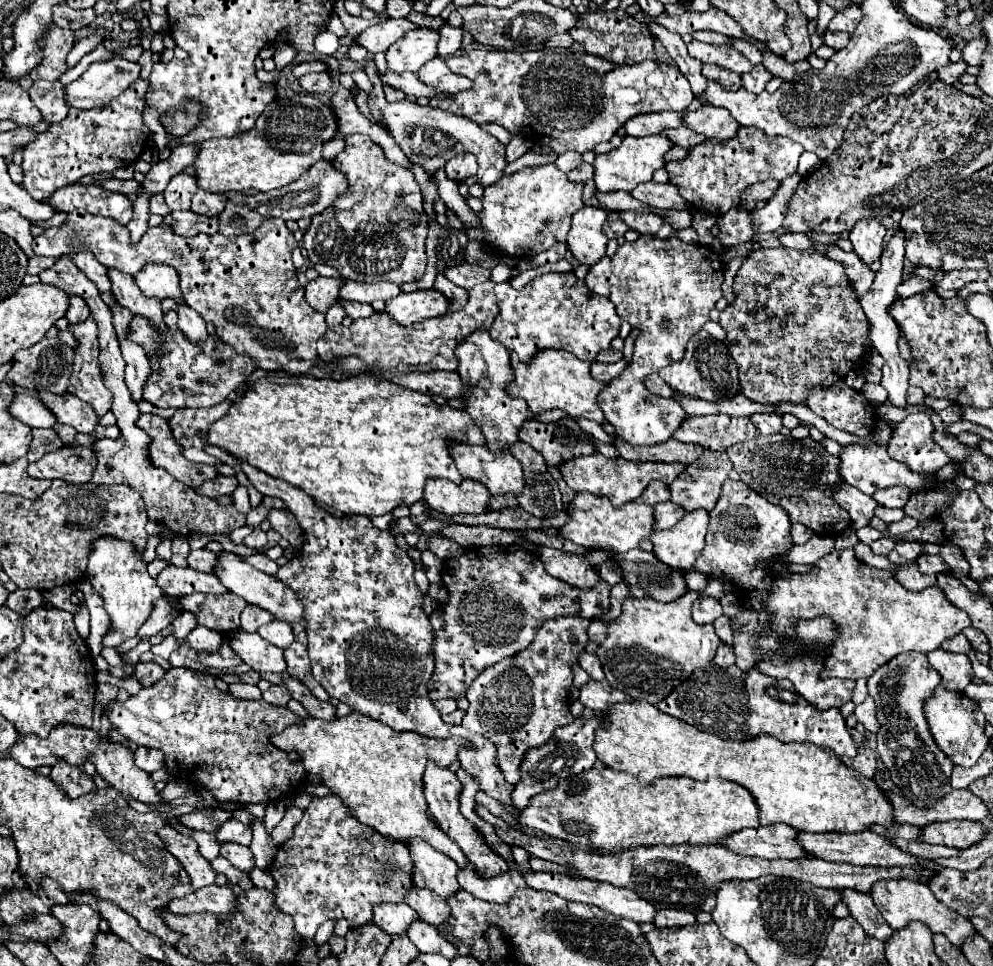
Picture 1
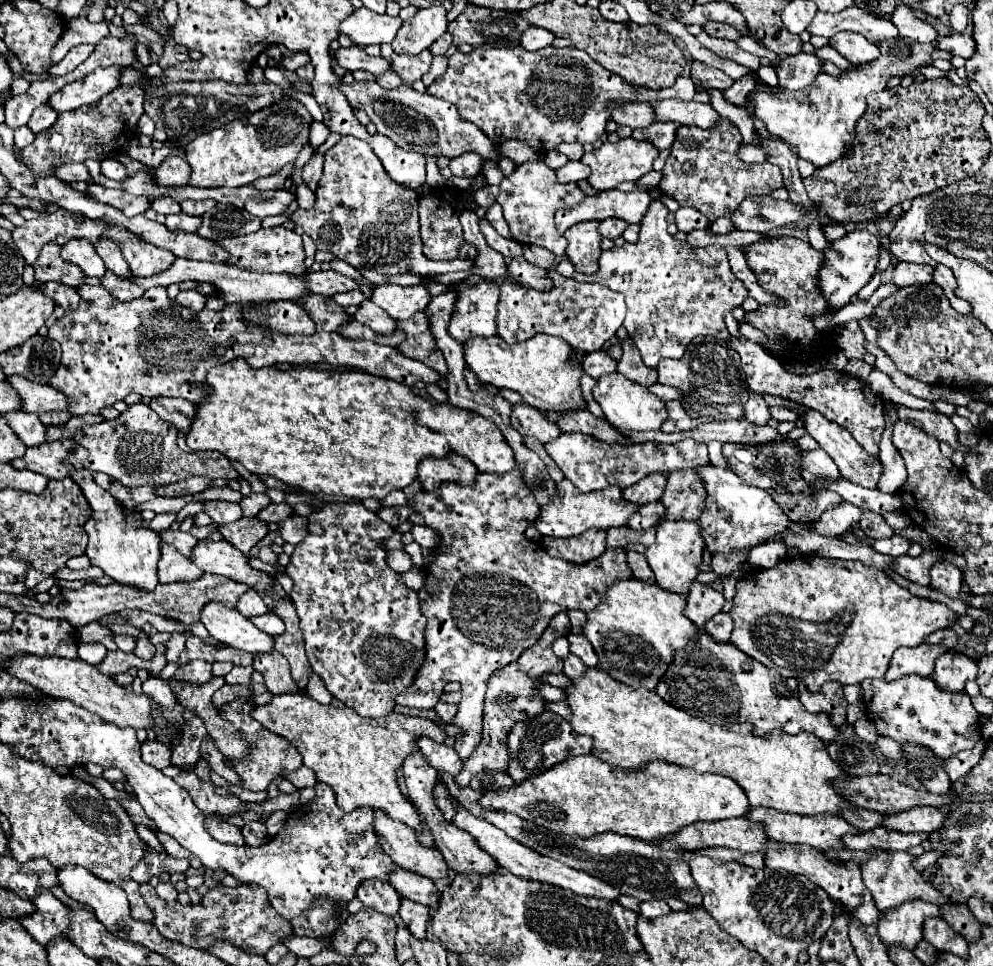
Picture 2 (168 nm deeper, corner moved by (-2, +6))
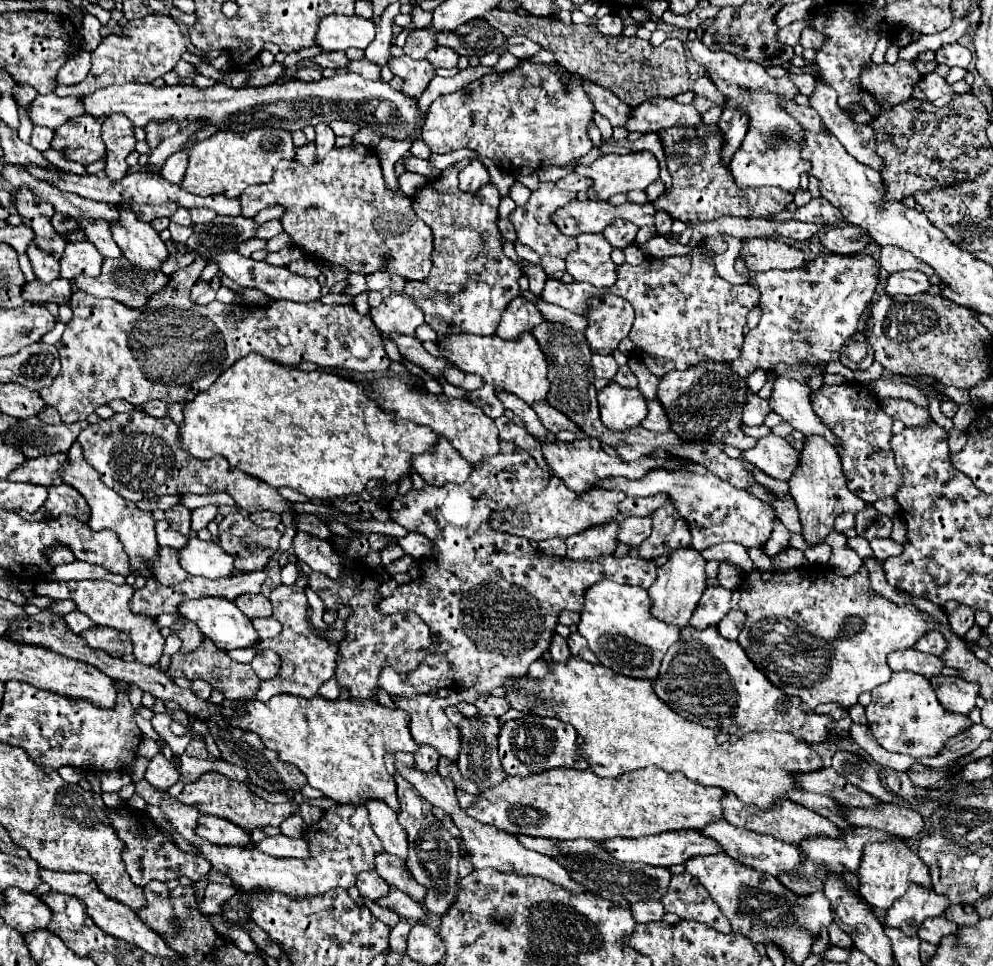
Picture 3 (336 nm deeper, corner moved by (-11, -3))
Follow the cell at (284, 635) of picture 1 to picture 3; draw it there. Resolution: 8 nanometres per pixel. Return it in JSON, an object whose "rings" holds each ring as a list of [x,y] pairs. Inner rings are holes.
{"rings":[[[268,617],[268,619],[254,619],[254,629],[258,631],[258,637],[260,639],[272,639],[272,637],[278,637],[282,627],[280,623],[274,619],[274,617]]]}

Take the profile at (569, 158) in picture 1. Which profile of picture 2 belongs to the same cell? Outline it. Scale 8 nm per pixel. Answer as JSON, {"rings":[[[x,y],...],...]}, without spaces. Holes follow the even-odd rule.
{"rings":[[[553,150],[553,152],[547,152],[547,154],[545,154],[545,158],[543,158],[543,162],[545,162],[547,166],[551,166],[553,170],[561,168],[561,166],[563,166],[567,160],[569,160],[569,158],[567,158],[565,154],[561,154],[561,152],[555,152],[555,150]]]}

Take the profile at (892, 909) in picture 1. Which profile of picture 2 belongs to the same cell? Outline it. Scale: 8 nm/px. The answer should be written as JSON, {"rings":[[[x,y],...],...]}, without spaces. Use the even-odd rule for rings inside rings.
{"rings":[[[877,850],[877,856],[861,862],[863,884],[873,894],[875,906],[881,912],[885,912],[887,908],[899,906],[905,900],[925,900],[925,902],[933,902],[939,908],[945,904],[945,896],[939,890],[935,890],[927,880],[923,880],[923,876],[919,874],[919,870],[915,870],[911,866],[913,860],[915,860],[915,856],[911,856],[909,852],[891,852],[891,850],[885,852],[885,850]]]}

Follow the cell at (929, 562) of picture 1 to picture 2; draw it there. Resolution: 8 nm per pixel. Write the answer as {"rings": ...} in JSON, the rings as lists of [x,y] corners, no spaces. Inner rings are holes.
{"rings":[[[937,562],[935,568],[931,568],[931,586],[957,600],[961,592],[961,570],[951,562]]]}

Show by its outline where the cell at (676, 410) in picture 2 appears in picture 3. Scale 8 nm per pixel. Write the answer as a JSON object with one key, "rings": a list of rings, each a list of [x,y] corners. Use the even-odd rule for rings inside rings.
{"rings":[[[648,401],[648,409],[650,409],[650,413],[648,413],[648,419],[644,421],[644,427],[648,427],[650,431],[658,431],[658,433],[672,431],[668,413],[664,411],[660,401]]]}

